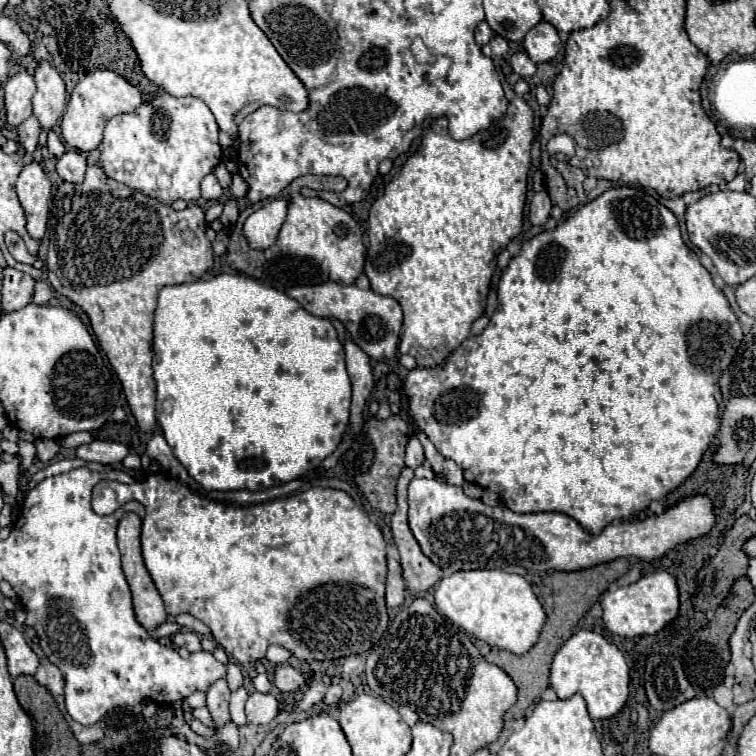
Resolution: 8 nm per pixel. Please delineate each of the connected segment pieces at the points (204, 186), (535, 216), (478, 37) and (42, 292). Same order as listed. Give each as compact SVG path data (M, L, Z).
M213 173L207 175L207 177L211 177L211 179L205 179L205 181L201 183L201 197L207 199L207 201L217 201L217 199L223 195L223 189L221 189L219 181L213 179L213 177L215 177Z
M539 191L535 193L531 205L529 205L529 219L533 225L543 225L549 219L551 213L551 199L547 195L547 191Z
M487 21L479 23L477 29L475 29L475 41L477 41L477 45L485 45L485 43L489 43L491 37L493 37L493 31L491 31L491 27L487 25Z
M39 281L35 285L35 295L33 295L33 303L37 305L47 305L47 301L51 299L51 285L47 281Z

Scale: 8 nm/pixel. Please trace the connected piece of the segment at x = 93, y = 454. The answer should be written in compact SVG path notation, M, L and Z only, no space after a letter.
M93 441L89 445L81 445L75 451L77 459L83 461L99 461L99 463L121 463L129 455L129 447L117 441Z

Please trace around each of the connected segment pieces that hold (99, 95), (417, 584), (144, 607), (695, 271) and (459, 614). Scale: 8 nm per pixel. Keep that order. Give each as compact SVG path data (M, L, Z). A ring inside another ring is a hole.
M93 71L87 73L71 91L61 129L63 129L63 139L69 147L75 147L79 151L93 151L101 139L103 139L103 127L105 123L119 113L129 113L135 111L143 103L143 97L139 89L135 89L131 83L127 83L121 75L113 71Z
M403 469L399 481L397 481L397 511L391 519L391 531L395 537L395 545L401 553L401 567L403 577L407 583L407 589L413 593L427 591L433 587L441 577L443 569L439 565L433 565L429 557L421 553L421 547L417 545L417 539L413 537L409 523L407 523L407 485L413 479L413 469Z
M127 513L121 521L119 521L119 529L117 529L117 541L119 541L119 551L121 551L121 563L123 563L123 571L125 571L125 577L127 577L127 583L131 587L131 593L133 593L133 607L135 607L135 615L137 615L137 621L147 629L147 631L153 631L157 629L161 623L167 621L167 611L165 611L165 605L163 605L163 599L143 563L143 555L141 555L141 543L139 543L139 537L141 537L141 519L135 515L135 513Z
M617 187L617 189L607 189L603 195L599 195L595 201L583 205L575 215L571 215L565 223L557 225L555 229L551 231L543 231L539 233L537 237L533 237L531 241L527 241L519 255L513 257L509 261L509 267L503 271L501 275L501 281L499 281L499 287L497 287L497 297L499 297L499 309L493 313L491 321L489 321L489 327L481 333L481 335L471 335L467 337L447 359L447 363L443 367L417 367L413 371L409 371L407 379L405 379L405 393L409 397L409 413L411 413L411 419L415 421L417 427L421 427L427 437L431 439L431 443L435 445L435 449L445 457L445 459L451 459L455 461L461 469L463 469L463 479L469 481L469 483L475 483L475 485L481 485L483 489L491 489L495 491L503 503L515 511L515 513L543 513L543 511L559 511L559 513L565 513L569 517L573 517L587 533L601 533L601 529L605 529L605 525L613 523L615 519L627 519L639 511L645 511L653 501L665 497L669 491L677 489L699 465L703 453L707 451L711 439L715 437L715 433L719 431L719 423L721 423L721 413L719 413L719 405L715 401L715 389L717 389L717 381L721 377L721 371L731 363L731 359L735 357L735 351L743 339L741 335L741 323L737 319L737 315L733 313L729 301L725 299L725 295L715 287L713 279L711 279L711 273L701 265L699 257L683 243L683 237L681 237L681 231L679 231L679 223L677 223L677 217L665 207L661 205L657 199L653 199L651 195L635 189L635 187Z
M502 569L461 570L453 573L453 575L443 577L439 581L437 589L435 589L435 607L449 621L459 625L467 633L475 635L477 639L481 639L481 641L485 641L485 643L489 643L493 647L517 653L517 655L527 653L535 645L535 641L539 639L539 633L541 633L541 629L543 629L543 625L547 621L545 609L539 603L537 595L533 593L531 585L521 575L511 575L511 573L505 573Z

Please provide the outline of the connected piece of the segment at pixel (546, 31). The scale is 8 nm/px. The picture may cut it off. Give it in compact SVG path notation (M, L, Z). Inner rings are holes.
M539 21L523 39L523 47L527 51L527 55L535 61L535 63L543 63L543 61L551 61L559 49L563 47L557 29L547 23L547 21Z

